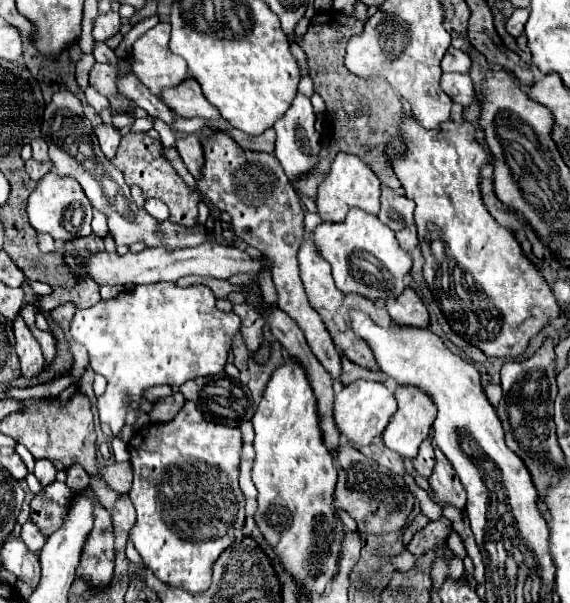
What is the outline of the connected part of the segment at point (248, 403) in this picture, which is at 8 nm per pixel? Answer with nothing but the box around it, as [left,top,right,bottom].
[180,374,254,426]

